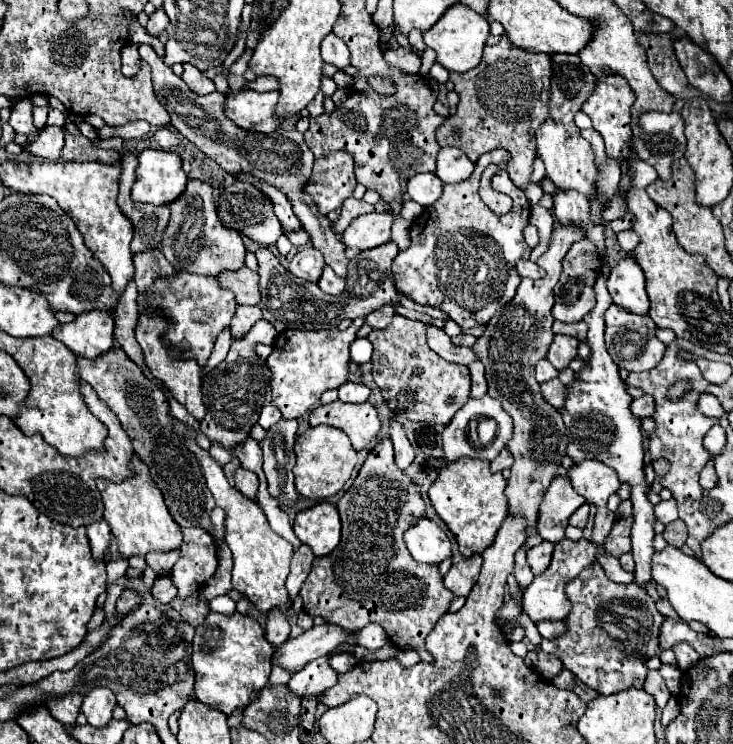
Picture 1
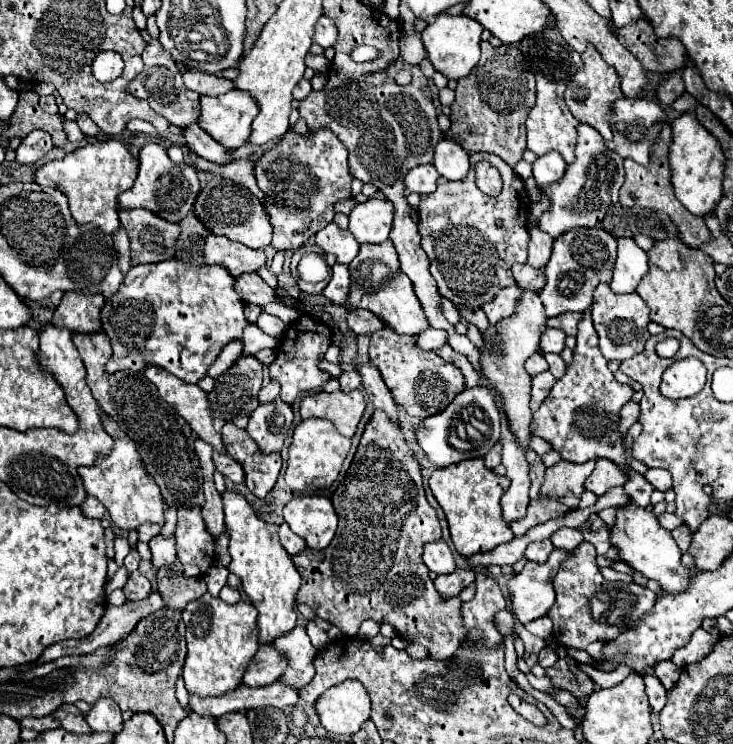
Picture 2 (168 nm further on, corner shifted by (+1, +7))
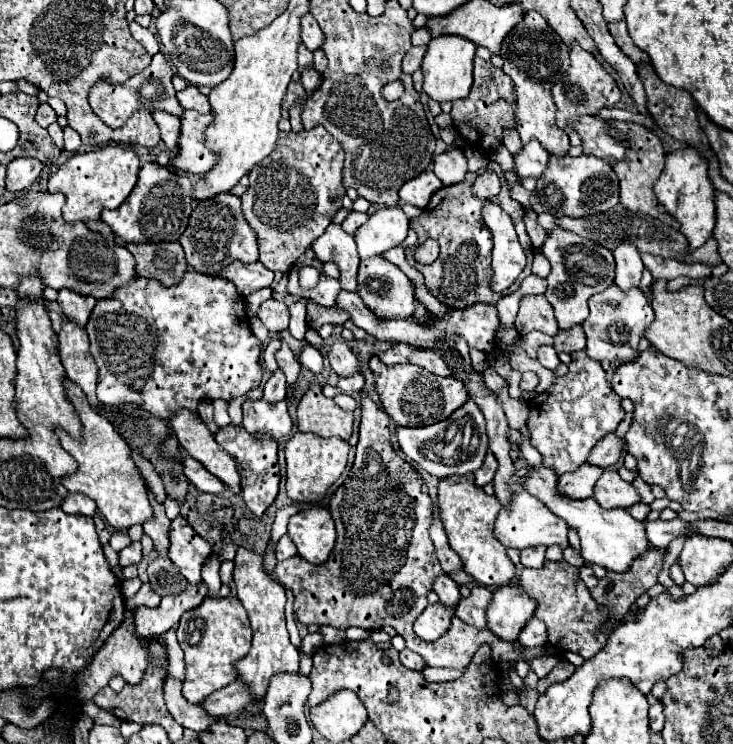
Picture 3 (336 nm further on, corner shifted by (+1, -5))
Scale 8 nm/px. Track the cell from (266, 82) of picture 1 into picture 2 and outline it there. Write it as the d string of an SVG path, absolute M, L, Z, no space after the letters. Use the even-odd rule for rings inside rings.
M187 70L183 74L183 82L189 90L193 90L201 96L205 96L205 94L207 96L219 96L219 94L235 88L232 80L213 76L213 74L205 74L205 72L199 72L199 70Z

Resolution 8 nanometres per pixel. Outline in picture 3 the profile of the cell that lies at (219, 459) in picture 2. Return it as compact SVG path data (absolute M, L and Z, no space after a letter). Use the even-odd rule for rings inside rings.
M183 454L183 474L187 476L187 480L201 492L209 492L209 494L219 494L225 490L223 482L219 482L211 472L207 472L203 468L203 464L199 464L197 460L193 460L189 454Z

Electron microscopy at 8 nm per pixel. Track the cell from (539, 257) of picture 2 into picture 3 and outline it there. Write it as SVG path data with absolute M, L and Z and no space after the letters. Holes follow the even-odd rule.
M527 276L523 282L521 282L521 286L519 286L519 290L515 290L513 292L513 296L527 296L527 294L533 294L533 296L537 296L537 294L543 294L547 290L547 280L545 278L539 278L539 276Z

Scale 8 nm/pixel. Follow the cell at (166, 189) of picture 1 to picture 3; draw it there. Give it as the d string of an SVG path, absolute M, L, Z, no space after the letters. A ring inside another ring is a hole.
M147 162L141 172L135 188L127 200L115 210L103 210L101 220L111 226L115 238L123 244L141 244L141 242L175 242L187 228L191 216L191 196L193 182L187 176L179 176L159 166L157 162Z

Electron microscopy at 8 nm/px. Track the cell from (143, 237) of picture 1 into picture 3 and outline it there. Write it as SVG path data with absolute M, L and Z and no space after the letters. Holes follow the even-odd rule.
M179 242L163 244L127 244L127 250L137 260L141 278L155 278L165 286L175 286L187 272L187 262Z

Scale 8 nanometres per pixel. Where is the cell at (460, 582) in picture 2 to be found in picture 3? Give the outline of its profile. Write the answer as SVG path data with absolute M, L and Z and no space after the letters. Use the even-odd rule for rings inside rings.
M439 602L437 604L429 604L423 614L415 620L413 630L421 640L437 640L443 636L443 632L447 632L451 624L451 612L447 612L447 608L443 608Z

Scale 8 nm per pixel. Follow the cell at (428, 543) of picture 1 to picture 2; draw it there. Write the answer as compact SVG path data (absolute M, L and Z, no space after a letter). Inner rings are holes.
M443 538L427 542L423 546L423 562L435 574L449 574L455 570L453 554L451 554L451 550Z

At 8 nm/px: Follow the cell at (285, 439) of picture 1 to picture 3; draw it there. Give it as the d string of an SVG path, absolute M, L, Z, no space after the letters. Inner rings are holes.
M247 400L243 404L243 426L247 432L267 432L275 440L285 438L291 432L291 418L287 414L285 400L267 402L267 400Z

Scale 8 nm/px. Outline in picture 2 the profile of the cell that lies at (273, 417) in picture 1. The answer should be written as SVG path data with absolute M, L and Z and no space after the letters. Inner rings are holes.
M271 380L271 384L267 384L265 388L261 388L261 392L259 392L259 402L261 402L261 404L269 404L269 402L273 402L277 396L279 396L279 384Z

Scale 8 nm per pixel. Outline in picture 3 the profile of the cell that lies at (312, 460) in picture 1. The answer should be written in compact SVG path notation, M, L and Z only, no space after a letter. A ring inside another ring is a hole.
M295 432L285 444L287 456L287 494L293 502L319 502L329 486L341 476L347 466L349 444L339 438L319 438L315 434Z

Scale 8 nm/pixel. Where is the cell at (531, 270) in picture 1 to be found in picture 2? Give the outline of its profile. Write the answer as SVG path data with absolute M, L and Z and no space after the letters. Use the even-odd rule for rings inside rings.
M513 264L511 270L519 288L541 290L545 286L545 272L541 268L531 268L529 264Z

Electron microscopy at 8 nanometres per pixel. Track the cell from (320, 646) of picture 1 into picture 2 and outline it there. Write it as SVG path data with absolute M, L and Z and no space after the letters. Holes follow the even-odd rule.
M261 644L255 660L249 664L249 668L243 676L243 684L267 686L267 684L279 680L279 676L283 674L283 668L287 668L287 660L283 660L283 656L279 656L279 652L275 652L275 646Z

